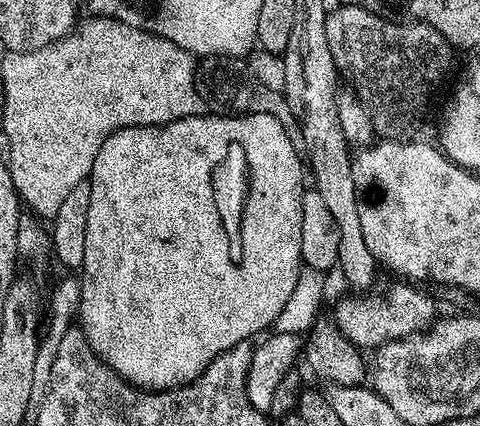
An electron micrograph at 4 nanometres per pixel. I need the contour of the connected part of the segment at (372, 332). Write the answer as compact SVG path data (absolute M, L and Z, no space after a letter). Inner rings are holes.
M397 284L401 286L393 286L390 290L385 290L382 294L366 293L364 296L353 296L357 298L345 298L333 310L332 325L337 327L338 335L346 343L352 344L357 348L376 348L394 342L400 338L409 338L412 334L419 334L429 329L438 317L437 306L424 294L424 289L418 288L413 284Z

